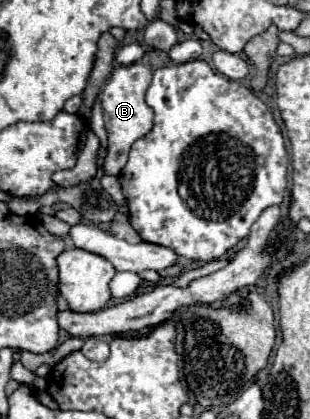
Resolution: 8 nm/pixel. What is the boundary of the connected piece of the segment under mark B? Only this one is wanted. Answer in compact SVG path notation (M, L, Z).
M144 63L120 65L118 69L114 69L114 73L110 75L108 83L100 93L104 123L108 129L108 155L104 161L104 173L108 175L118 175L122 171L122 167L128 161L128 151L132 143L144 137L152 129L154 111L146 105L146 99L144 99L146 89L150 87L150 81L152 81L152 69L146 67Z

